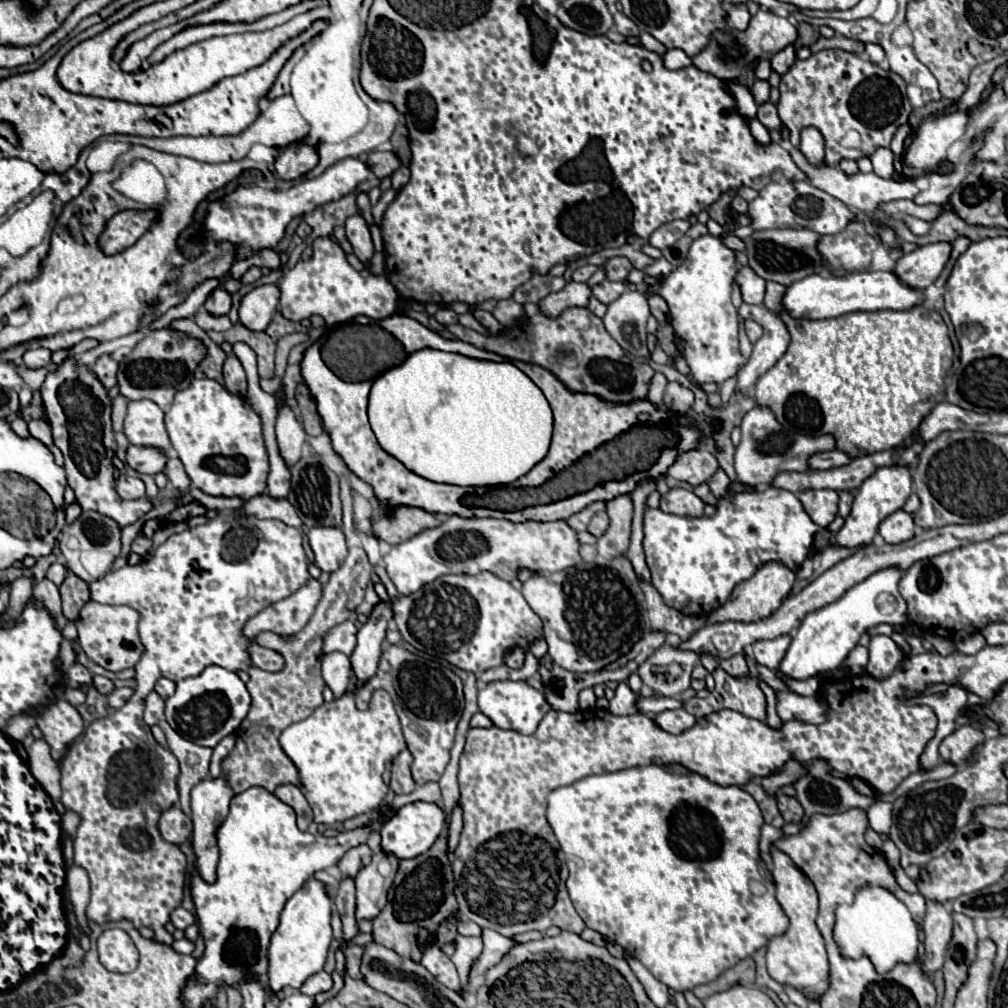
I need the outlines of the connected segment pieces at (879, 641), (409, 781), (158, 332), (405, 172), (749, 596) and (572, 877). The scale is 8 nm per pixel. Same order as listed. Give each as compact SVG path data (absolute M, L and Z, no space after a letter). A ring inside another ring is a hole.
M873 635L869 643L869 661L871 667L867 667L869 675L875 679L887 679L891 671L901 663L903 653L897 647L897 643L887 635Z
M403 749L395 761L393 761L393 769L391 769L391 789L401 795L401 793L411 793L415 789L413 777L411 777L411 767L413 763L413 755L409 749Z
M171 327L155 329L143 341L139 341L129 355L119 361L117 383L121 387L121 395L125 395L127 399L151 399L159 407L169 407L175 393L183 391L183 387L191 383L195 369L205 357L207 347L201 339L195 339Z
M401 167L401 169L397 169L393 175L391 175L391 181L393 181L393 189L401 189L407 181L409 181L409 177L411 177L411 171L409 171L409 167Z
M765 563L751 579L739 583L733 589L729 601L711 613L707 617L707 623L721 623L721 621L753 623L753 621L759 621L759 619L763 619L763 617L767 617L767 615L771 615L779 609L783 599L789 595L791 587L793 587L793 581L795 581L795 573L791 569L787 569L785 565Z
M679 763L631 767L631 769L623 769L615 773L589 775L581 781L575 781L571 785L551 791L549 807L547 807L547 821L551 823L555 837L561 845L561 851L567 857L567 863L569 863L567 889L585 925L599 931L607 941L619 943L629 955L637 957L661 983L665 983L673 991L685 993L697 985L717 979L725 969L733 967L745 957L751 957L759 947L767 945L773 935L781 935L787 929L787 917L775 899L775 885L773 885L771 873L761 861L759 849L757 849L759 833L765 821L763 821L761 809L757 807L755 799L747 791L741 791L741 787L735 787L735 785L723 787L723 785L711 783L709 779L703 779L703 775L687 771L687 767Z

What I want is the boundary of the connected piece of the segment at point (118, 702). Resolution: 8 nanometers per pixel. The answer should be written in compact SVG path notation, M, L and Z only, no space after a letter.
M127 687L115 689L111 695L107 695L107 705L109 705L109 709L119 709L119 707L123 707L123 703L125 703L131 695L133 695L133 689L127 689Z

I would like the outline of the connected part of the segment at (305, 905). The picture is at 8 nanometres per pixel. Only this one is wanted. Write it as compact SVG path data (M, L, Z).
M307 879L299 891L295 891L293 897L287 899L279 927L271 937L271 945L267 951L269 957L269 989L273 993L279 993L287 987L301 989L301 985L315 973L319 973L325 965L327 949L331 945L331 907L333 901L325 889L323 883L315 879Z

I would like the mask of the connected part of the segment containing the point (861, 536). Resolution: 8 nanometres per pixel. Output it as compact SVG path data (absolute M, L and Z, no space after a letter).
M893 465L893 467L879 467L875 471L875 475L871 475L869 479L863 481L859 493L855 495L851 513L845 519L843 529L833 537L833 545L835 547L855 549L855 547L873 543L873 539L877 535L877 529L879 529L879 523L883 519L887 519L891 513L899 511L905 505L909 495L911 495L911 473L909 473L909 469L897 467L897 465Z

